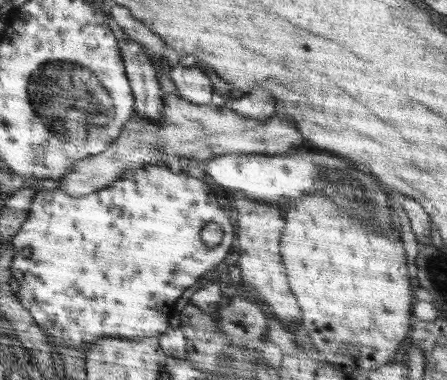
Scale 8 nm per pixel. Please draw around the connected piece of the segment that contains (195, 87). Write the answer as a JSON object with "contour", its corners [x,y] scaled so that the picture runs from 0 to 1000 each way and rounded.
{"contour":[[[398,168],[385,176],[378,203],[414,263],[441,276],[472,274],[477,237],[470,203],[443,176]]]}

